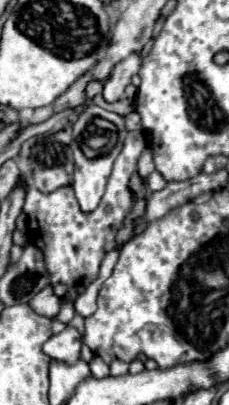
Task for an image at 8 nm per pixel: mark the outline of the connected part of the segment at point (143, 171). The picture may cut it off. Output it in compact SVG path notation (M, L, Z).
M148 149L140 155L140 159L138 159L138 175L144 179L144 183L146 183L146 179L148 179L148 175L154 171L154 165L152 165L152 153L148 153Z

